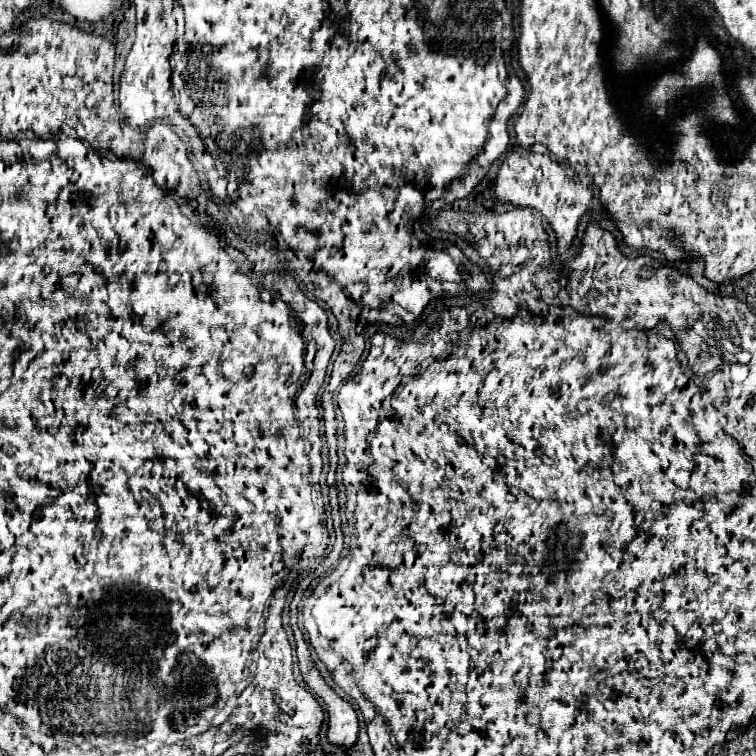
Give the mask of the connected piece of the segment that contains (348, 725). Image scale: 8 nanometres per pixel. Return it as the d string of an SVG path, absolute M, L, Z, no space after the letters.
M310 665L310 669L304 673L304 681L308 689L322 699L328 713L328 741L338 747L354 745L358 739L358 719L352 705L336 695L336 691L320 675L316 665Z

